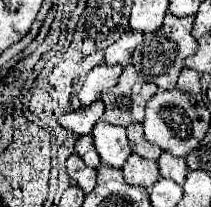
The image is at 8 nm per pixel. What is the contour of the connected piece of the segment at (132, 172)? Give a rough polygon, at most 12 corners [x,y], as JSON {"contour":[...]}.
{"contour":[[129,155],[123,175],[129,185],[151,187],[159,179],[155,161]]}

